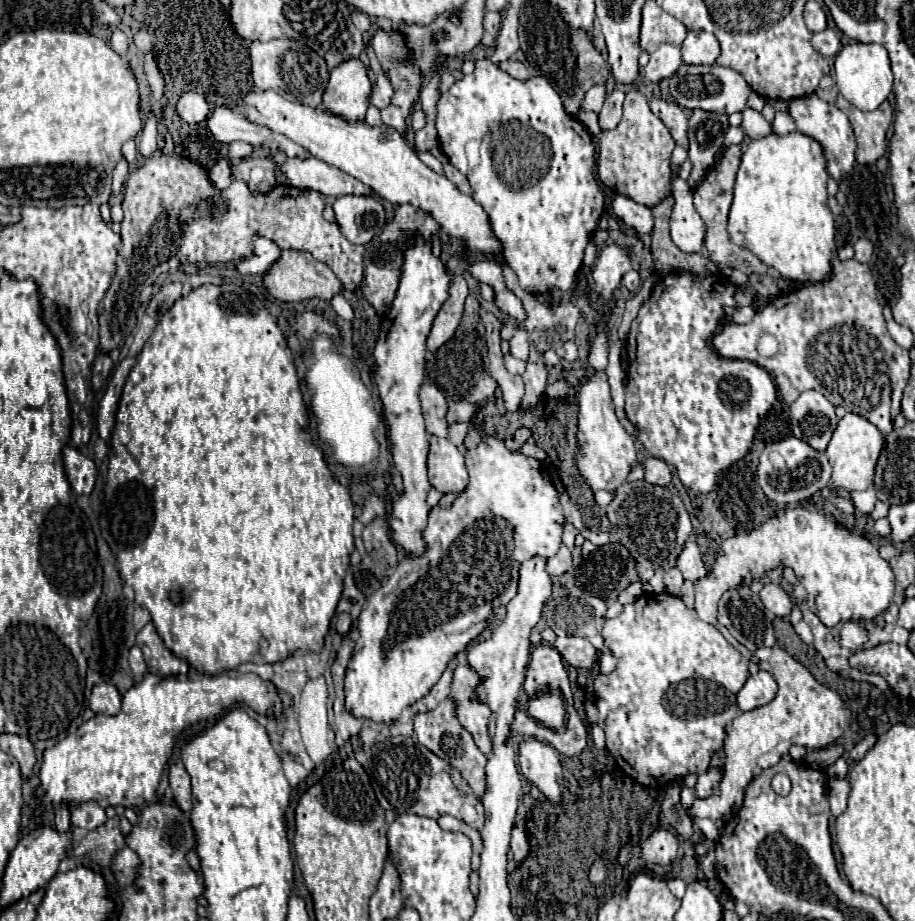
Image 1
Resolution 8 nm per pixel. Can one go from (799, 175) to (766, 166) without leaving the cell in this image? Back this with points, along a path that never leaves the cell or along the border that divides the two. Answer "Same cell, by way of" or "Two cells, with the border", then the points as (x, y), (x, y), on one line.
Same cell, by way of (782, 172)

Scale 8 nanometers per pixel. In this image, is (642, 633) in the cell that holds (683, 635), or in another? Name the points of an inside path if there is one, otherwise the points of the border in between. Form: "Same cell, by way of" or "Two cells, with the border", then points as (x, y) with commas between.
Same cell, by way of (662, 646)

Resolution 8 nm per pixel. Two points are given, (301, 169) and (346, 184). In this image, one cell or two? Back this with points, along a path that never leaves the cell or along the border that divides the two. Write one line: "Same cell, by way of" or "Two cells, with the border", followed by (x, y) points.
Same cell, by way of (324, 175)

